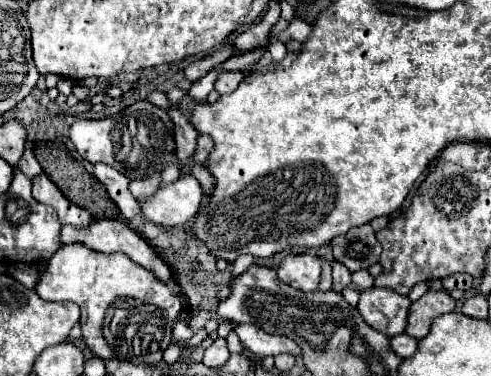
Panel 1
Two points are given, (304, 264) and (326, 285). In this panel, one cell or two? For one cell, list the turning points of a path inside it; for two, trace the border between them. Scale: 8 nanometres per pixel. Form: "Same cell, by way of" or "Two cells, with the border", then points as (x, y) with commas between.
Two cells, with the border (319, 258), (322, 266), (321, 281), (319, 283), (320, 291)

